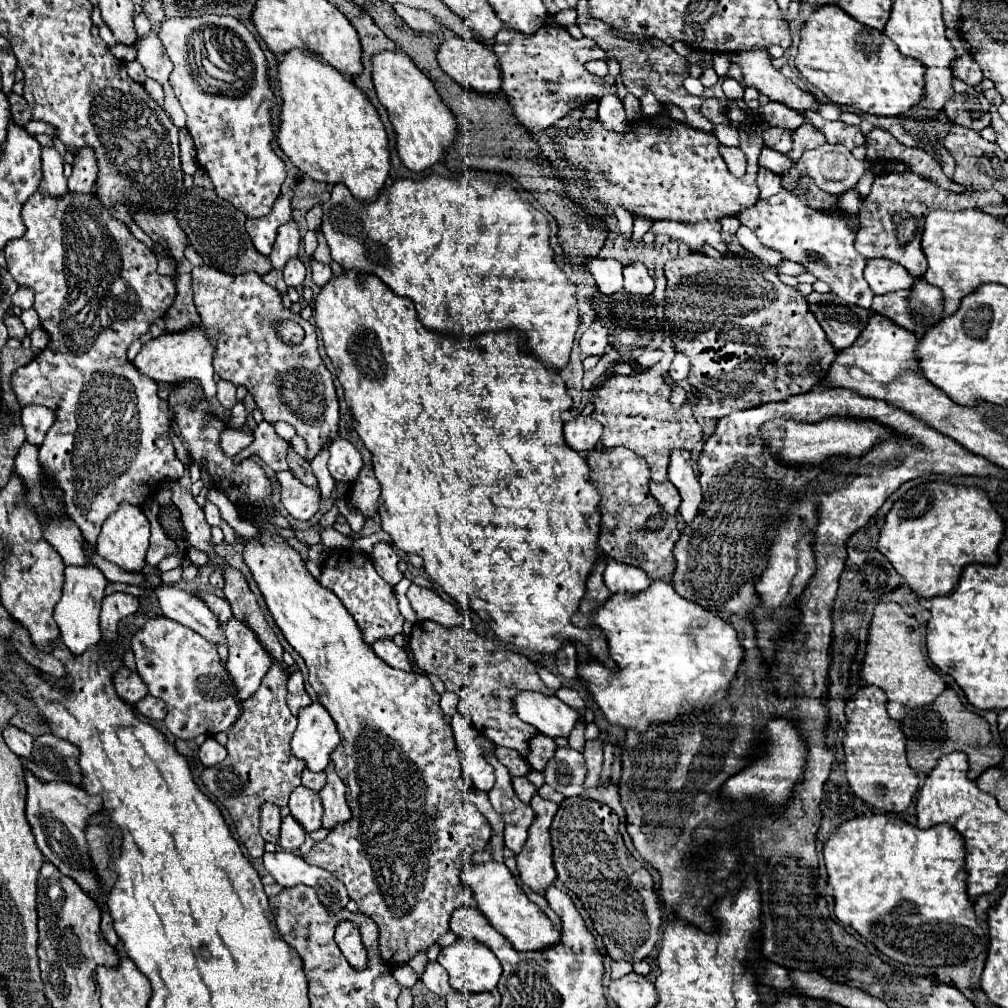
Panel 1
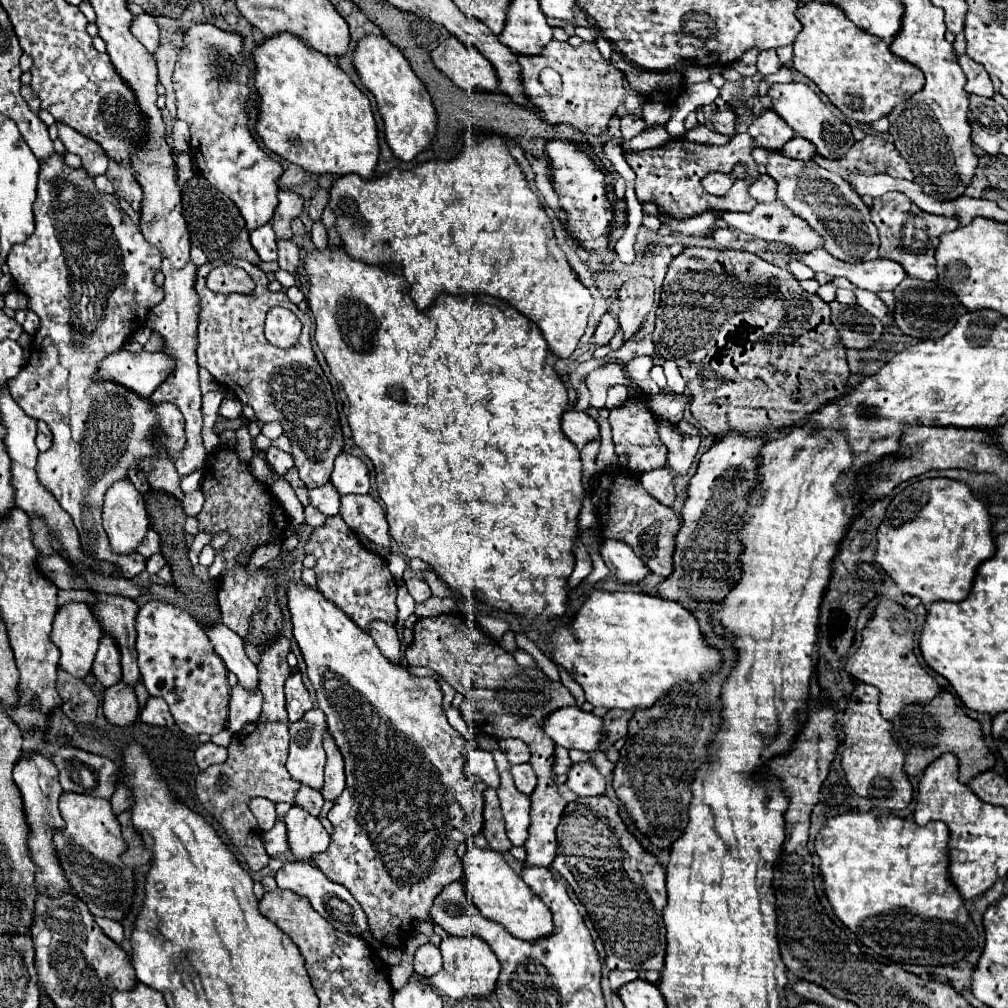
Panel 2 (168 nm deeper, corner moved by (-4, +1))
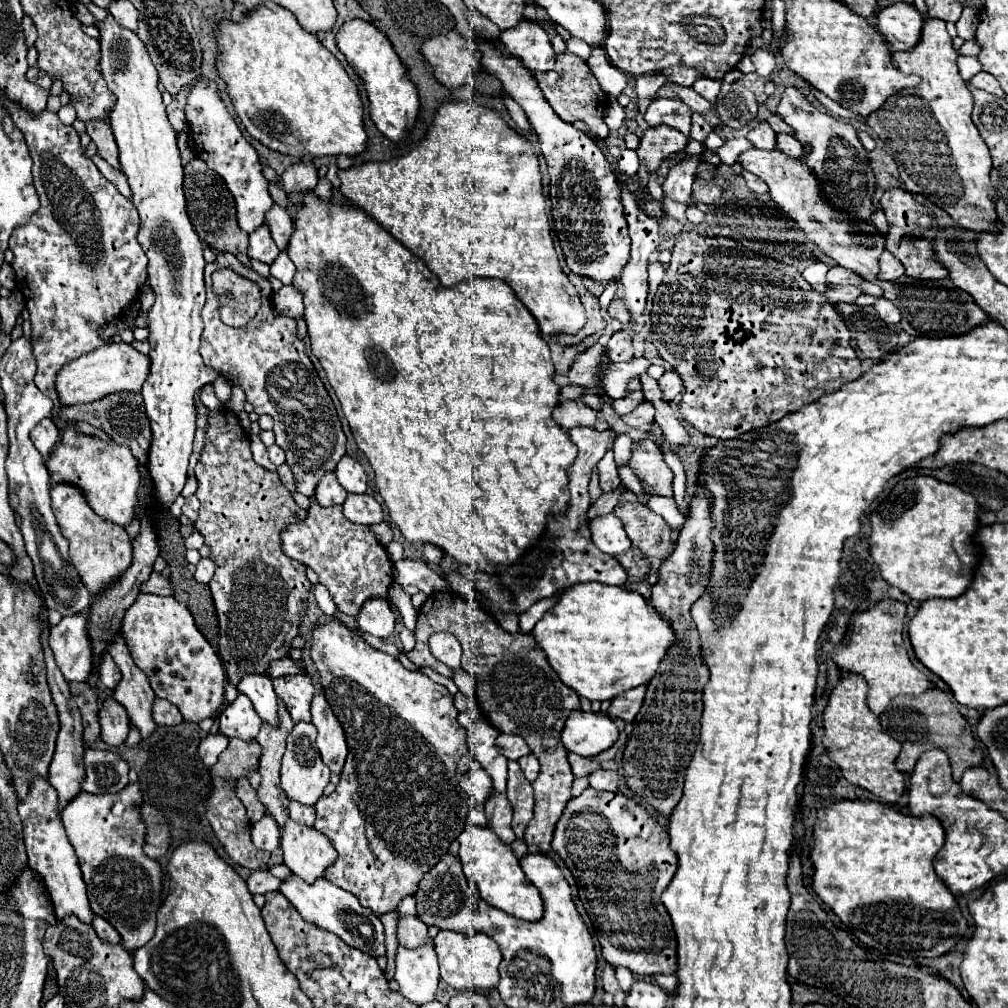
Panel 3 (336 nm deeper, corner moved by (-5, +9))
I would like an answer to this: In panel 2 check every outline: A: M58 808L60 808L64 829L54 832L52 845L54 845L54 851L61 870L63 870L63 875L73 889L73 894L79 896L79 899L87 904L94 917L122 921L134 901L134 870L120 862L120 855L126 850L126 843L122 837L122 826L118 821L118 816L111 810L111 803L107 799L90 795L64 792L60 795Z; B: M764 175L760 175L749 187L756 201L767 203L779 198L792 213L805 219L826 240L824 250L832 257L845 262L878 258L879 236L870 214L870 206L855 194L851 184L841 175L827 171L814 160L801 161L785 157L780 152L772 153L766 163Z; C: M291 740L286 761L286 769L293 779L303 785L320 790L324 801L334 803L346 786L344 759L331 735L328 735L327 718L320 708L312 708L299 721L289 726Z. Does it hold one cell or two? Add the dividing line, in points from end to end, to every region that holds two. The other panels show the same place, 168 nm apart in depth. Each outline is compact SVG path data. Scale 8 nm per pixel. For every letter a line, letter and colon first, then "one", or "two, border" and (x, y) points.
A: one
B: two, border (766, 174), (775, 181), (777, 197)
C: two, border (326, 732), (322, 738), (325, 764), (323, 784), (320, 789)

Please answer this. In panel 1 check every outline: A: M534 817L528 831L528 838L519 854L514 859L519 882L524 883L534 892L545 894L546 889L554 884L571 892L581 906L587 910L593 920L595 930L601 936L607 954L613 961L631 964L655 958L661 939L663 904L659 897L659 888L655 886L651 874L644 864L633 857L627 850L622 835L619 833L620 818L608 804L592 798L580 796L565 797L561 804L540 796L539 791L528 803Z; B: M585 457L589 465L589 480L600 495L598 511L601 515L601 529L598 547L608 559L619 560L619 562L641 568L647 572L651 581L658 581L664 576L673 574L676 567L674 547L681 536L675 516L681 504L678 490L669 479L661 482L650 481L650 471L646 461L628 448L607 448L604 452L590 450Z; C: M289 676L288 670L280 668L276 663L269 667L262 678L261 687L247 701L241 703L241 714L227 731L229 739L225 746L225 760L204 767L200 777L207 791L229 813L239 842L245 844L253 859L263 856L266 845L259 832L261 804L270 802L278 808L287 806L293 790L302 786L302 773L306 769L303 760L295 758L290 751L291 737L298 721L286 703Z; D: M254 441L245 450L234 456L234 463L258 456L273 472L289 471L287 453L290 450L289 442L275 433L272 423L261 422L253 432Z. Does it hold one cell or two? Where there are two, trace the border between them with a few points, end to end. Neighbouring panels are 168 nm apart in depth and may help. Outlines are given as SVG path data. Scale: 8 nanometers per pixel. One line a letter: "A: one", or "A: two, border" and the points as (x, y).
A: two, border (558, 804), (549, 826), (552, 864), (557, 883)
B: two, border (650, 481), (648, 483), (650, 495), (665, 511), (674, 515)
C: one
D: one

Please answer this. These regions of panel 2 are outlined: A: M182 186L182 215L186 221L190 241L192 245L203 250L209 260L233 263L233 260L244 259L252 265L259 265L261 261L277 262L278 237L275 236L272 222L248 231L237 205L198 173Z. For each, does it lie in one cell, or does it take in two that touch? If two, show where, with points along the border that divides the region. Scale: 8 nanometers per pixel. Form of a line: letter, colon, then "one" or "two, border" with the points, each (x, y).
A: two, border (250, 231), (250, 243), (262, 260)

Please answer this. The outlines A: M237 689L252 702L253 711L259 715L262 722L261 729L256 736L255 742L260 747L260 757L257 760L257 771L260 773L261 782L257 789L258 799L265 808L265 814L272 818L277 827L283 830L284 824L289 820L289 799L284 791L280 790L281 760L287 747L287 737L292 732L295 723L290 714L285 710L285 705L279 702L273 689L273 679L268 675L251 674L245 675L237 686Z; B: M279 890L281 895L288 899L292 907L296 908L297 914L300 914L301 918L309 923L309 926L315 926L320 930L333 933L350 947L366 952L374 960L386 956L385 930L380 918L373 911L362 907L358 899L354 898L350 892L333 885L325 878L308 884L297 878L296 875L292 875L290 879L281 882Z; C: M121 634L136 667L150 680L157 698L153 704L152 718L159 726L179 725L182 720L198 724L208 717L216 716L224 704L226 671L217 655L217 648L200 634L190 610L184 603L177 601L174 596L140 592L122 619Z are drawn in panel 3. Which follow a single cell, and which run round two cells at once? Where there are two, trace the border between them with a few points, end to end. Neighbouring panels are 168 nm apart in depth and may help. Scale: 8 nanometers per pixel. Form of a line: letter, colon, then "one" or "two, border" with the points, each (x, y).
A: two, border (279, 702), (279, 724), (273, 728), (266, 722), (262, 722)
B: one
C: two, border (157, 698), (160, 697), (171, 702), (183, 719)

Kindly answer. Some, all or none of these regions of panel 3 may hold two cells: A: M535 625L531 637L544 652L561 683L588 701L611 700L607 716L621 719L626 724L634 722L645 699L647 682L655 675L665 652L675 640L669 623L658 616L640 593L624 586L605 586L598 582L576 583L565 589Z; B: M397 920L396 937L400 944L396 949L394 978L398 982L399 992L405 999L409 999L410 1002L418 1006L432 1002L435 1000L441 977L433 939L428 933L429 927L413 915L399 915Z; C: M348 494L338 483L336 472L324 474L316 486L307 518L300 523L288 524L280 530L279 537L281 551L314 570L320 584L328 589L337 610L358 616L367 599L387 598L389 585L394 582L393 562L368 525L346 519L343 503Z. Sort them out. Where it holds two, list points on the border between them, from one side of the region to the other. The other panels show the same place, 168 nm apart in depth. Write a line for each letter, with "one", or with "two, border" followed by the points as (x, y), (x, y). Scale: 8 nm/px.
A: two, border (646, 683), (644, 682), (633, 688), (623, 690), (611, 700)
B: two, border (432, 944), (424, 943), (415, 947), (399, 945)
C: two, border (314, 502), (318, 502), (323, 506), (334, 504), (342, 506)

